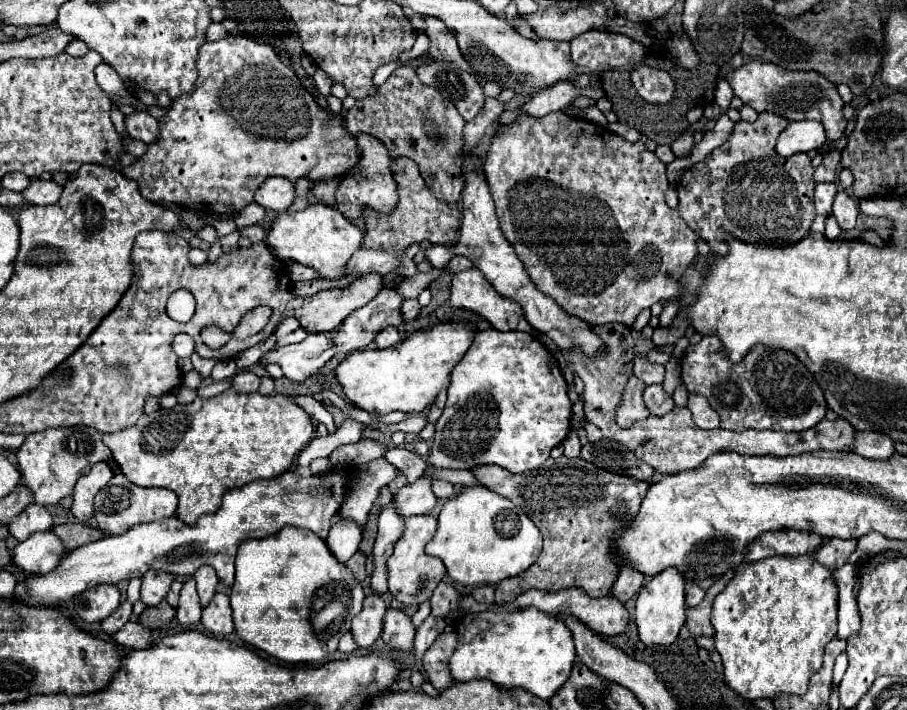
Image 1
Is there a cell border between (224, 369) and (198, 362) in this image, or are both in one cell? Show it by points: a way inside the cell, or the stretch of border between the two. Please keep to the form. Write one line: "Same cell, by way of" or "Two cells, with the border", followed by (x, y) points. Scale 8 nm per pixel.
Two cells, with the border (214, 368), (216, 364), (218, 362), (221, 362), (223, 359)

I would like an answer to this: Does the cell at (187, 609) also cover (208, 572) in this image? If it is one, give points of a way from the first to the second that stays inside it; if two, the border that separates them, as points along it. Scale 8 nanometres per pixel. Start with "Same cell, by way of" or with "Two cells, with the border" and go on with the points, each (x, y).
Two cells, with the border (193, 576), (196, 581), (197, 591), (199, 594), (200, 604), (202, 605), (202, 608)

